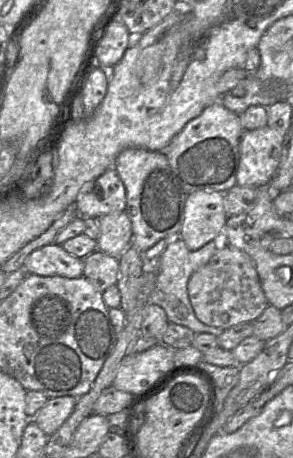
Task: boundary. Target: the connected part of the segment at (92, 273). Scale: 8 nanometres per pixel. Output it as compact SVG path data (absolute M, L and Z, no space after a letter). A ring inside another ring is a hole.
M96 250L84 259L83 276L101 293L108 287L117 285L119 257L113 257Z

